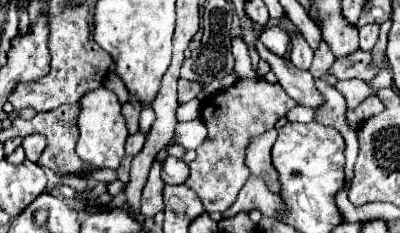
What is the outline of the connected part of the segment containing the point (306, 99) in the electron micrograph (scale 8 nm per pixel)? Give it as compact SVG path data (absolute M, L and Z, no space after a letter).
M260 39L254 41L254 49L258 51L260 59L264 59L270 65L270 71L276 75L278 83L284 87L284 91L296 99L300 105L304 107L322 107L324 105L324 97L322 93L314 87L314 77L310 75L310 71L302 71L296 69L290 59L286 57L278 57L274 53L270 53Z

